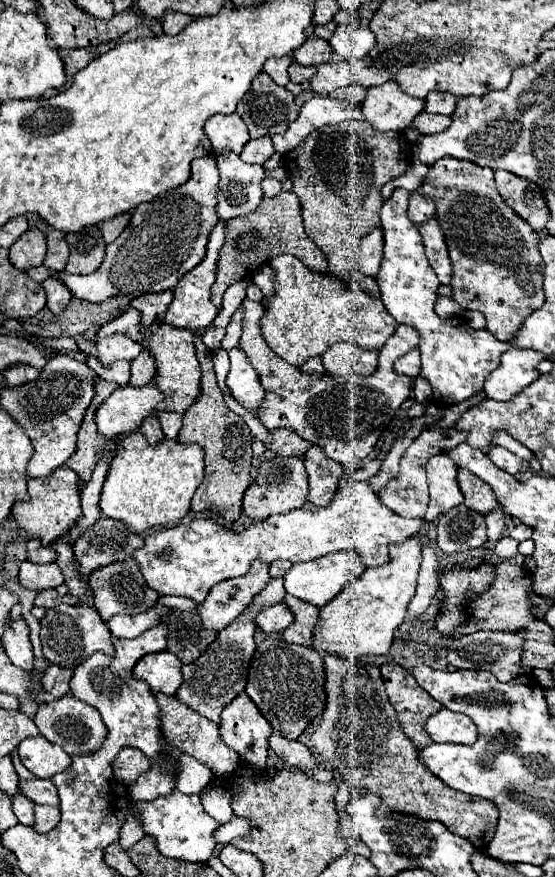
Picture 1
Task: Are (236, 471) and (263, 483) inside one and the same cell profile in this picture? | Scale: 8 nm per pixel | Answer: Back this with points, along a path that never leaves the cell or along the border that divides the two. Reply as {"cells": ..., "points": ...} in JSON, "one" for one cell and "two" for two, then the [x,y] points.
{"cells":"two","points":[[243,513],[242,500],[244,494],[246,493],[246,490],[248,490],[251,483]]}

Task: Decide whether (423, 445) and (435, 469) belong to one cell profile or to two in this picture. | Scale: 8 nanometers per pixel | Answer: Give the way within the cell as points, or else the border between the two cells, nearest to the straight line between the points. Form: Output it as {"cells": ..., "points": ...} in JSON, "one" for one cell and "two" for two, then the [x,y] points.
{"cells":"two","points":[[425,519],[429,502],[429,488],[425,467],[432,456],[446,453]]}

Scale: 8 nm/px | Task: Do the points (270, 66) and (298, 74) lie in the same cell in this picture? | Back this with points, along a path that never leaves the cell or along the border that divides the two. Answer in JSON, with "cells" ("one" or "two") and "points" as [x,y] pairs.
{"cells":"two","points":[[291,81],[289,77],[288,68],[292,65],[293,61]]}

